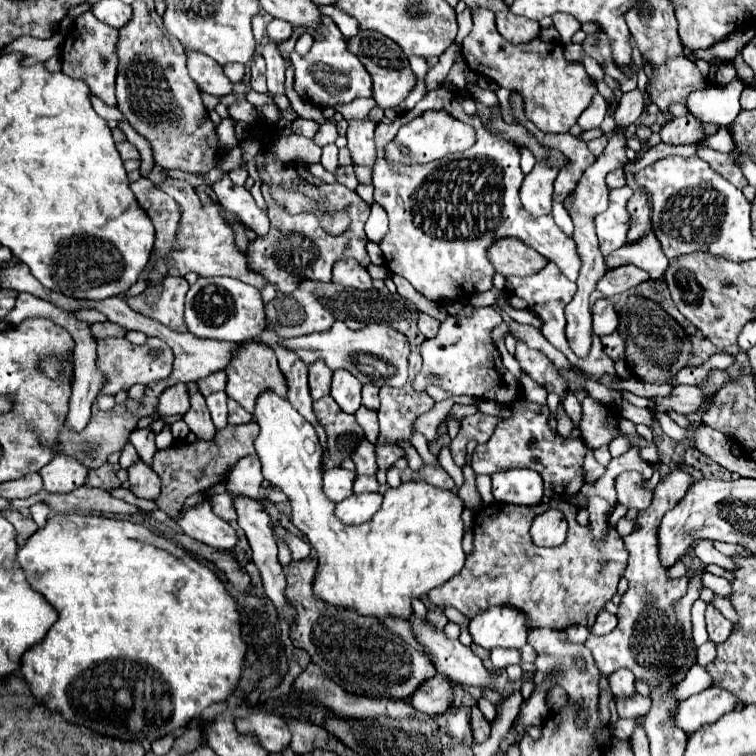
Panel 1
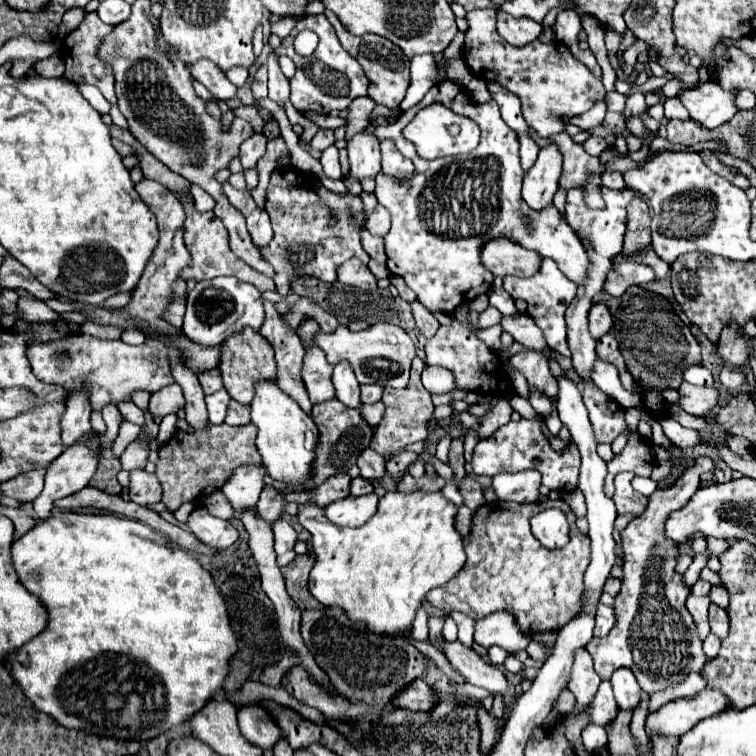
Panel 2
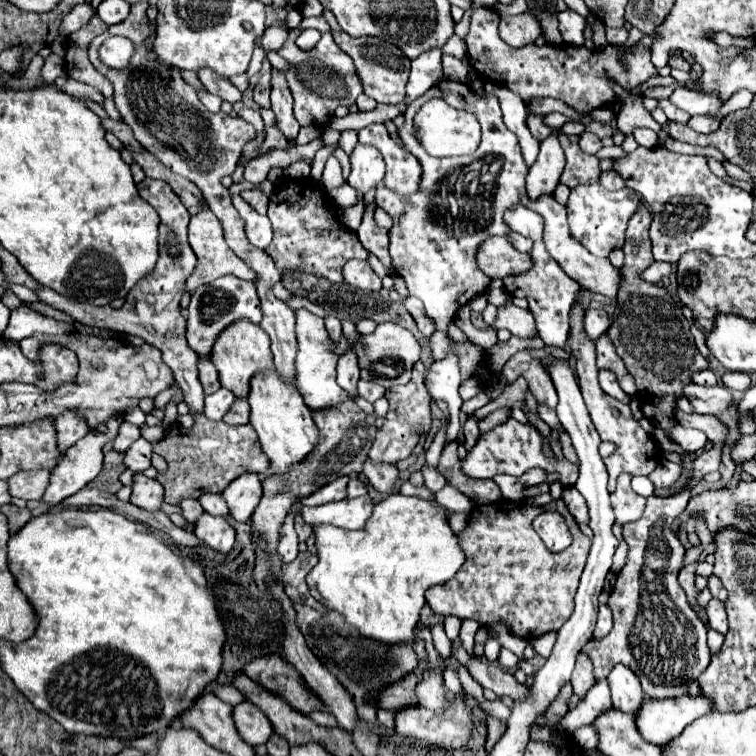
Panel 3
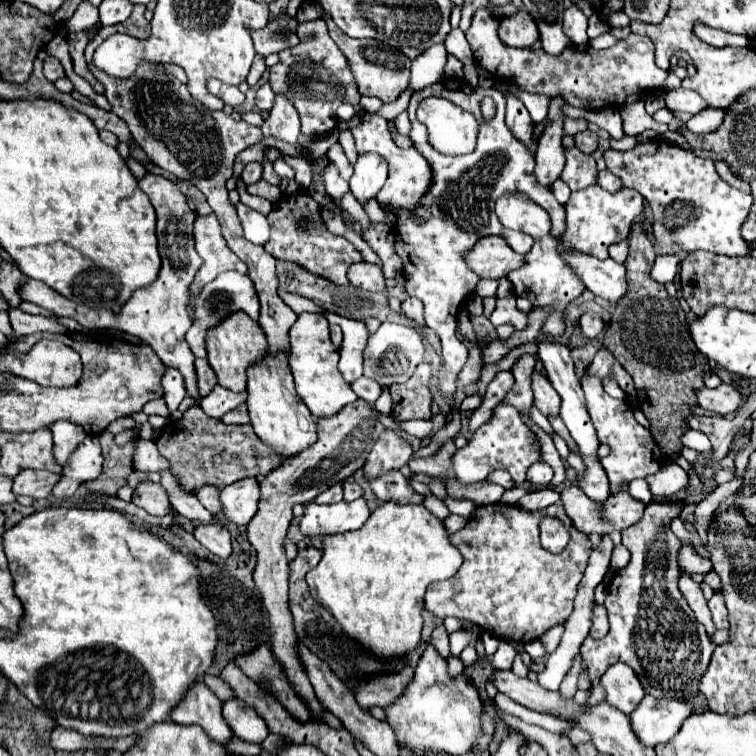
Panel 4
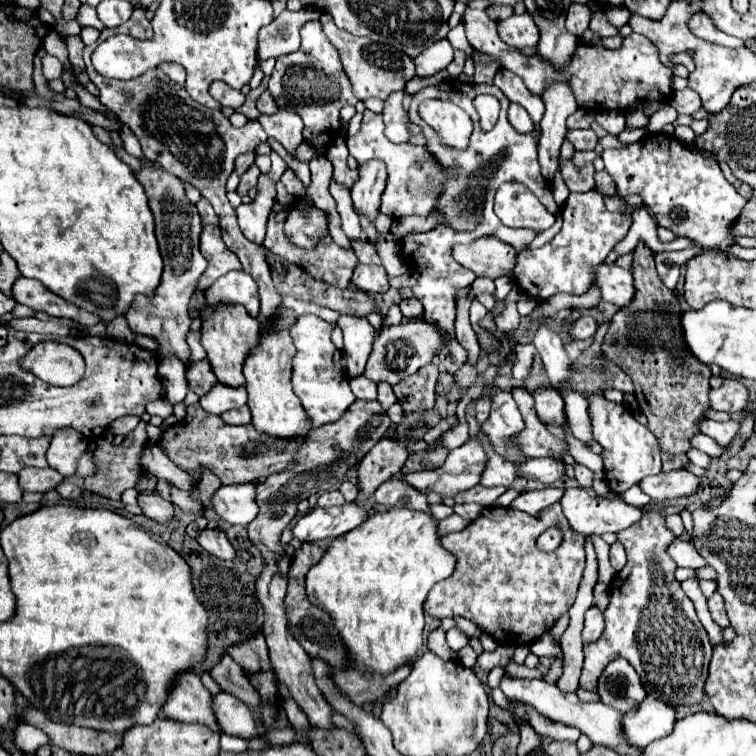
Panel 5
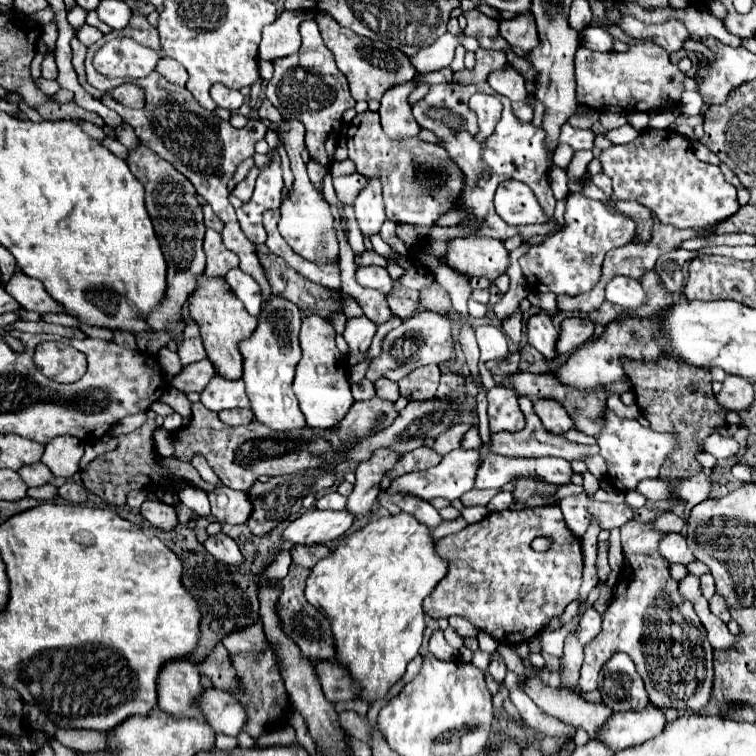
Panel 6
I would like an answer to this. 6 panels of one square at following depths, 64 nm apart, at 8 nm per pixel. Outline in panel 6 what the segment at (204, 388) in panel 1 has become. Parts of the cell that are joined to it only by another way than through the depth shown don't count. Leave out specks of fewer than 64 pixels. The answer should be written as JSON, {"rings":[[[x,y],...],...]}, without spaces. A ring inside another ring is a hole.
{"rings":[[[204,358],[200,362],[184,366],[184,370],[172,382],[178,390],[188,394],[188,392],[202,392],[208,386],[210,378],[214,378],[214,376],[216,376],[216,370],[214,370],[212,362],[208,358]]]}

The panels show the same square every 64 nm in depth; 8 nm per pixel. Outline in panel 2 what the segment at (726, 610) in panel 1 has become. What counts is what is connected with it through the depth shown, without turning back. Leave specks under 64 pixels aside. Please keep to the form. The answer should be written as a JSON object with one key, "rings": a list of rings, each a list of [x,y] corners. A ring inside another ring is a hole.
{"rings":[[[712,586],[712,592],[710,592],[710,600],[716,604],[716,606],[722,606],[722,610],[728,610],[728,592],[720,586]]]}

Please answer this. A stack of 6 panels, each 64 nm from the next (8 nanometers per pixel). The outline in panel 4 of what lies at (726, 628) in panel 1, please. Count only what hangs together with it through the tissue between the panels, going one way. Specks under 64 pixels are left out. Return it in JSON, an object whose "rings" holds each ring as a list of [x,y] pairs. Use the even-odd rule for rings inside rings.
{"rings":[[[714,594],[712,600],[708,602],[708,608],[712,612],[712,622],[716,628],[728,628],[728,616],[726,616],[726,606],[722,594]]]}

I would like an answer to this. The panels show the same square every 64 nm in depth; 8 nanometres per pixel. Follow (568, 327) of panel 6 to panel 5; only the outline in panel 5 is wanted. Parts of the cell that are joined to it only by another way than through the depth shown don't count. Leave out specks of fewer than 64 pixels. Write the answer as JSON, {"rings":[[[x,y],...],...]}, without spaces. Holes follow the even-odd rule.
{"rings":[[[580,316],[574,324],[572,324],[572,330],[570,330],[570,334],[572,334],[572,338],[574,340],[586,340],[586,338],[590,338],[594,332],[596,332],[596,328],[598,328],[598,320],[594,318],[594,316]]]}

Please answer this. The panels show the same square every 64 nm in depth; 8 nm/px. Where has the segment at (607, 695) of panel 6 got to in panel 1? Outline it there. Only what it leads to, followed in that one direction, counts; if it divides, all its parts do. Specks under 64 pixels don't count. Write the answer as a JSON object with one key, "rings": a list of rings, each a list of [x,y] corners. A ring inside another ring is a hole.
{"rings":[[[620,668],[614,674],[610,674],[610,688],[612,688],[614,696],[620,696],[620,698],[632,696],[636,692],[634,680],[636,680],[634,674],[630,674],[630,670],[626,670],[626,668]]]}

